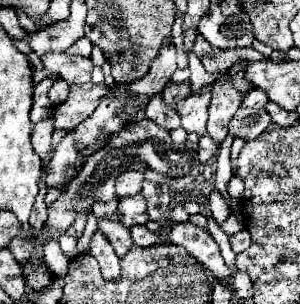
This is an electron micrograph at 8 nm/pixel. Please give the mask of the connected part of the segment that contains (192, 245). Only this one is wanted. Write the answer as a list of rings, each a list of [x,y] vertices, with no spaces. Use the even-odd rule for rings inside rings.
[[[175,223],[169,231],[169,241],[187,247],[187,251],[209,271],[213,271],[219,281],[229,281],[231,271],[219,253],[219,245],[205,229],[193,223]]]

